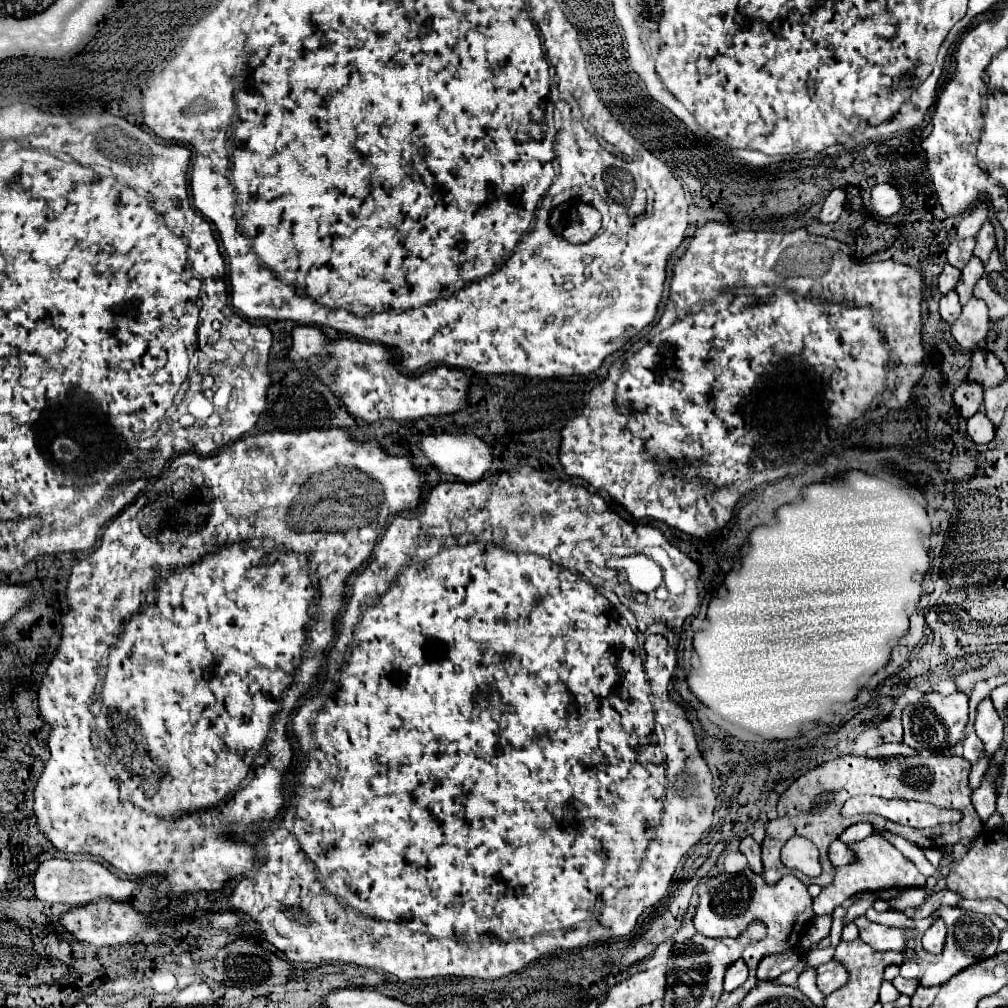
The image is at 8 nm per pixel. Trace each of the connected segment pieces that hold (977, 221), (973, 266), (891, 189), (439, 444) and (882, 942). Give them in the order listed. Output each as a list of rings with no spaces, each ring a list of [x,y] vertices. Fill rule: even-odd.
[[[976,202],[974,208],[970,208],[966,212],[966,216],[962,216],[960,224],[958,224],[958,238],[968,238],[968,236],[976,236],[976,232],[980,230],[980,226],[988,220],[988,206],[984,202]]]
[[[972,256],[970,262],[964,266],[962,276],[960,276],[960,280],[958,280],[958,286],[956,286],[956,292],[958,292],[962,304],[968,302],[968,298],[970,298],[970,294],[972,294],[972,288],[974,288],[974,284],[978,282],[978,278],[980,278],[982,274],[984,274],[984,264],[980,264],[980,258]]]
[[[876,184],[872,188],[872,214],[878,218],[894,216],[902,206],[898,188],[892,184]]]
[[[424,434],[418,440],[418,450],[432,462],[432,466],[438,472],[444,474],[452,474],[456,478],[460,478],[466,484],[478,482],[490,468],[492,464],[492,450],[476,436],[468,436],[468,434],[460,434],[460,436],[452,436],[452,434]]]
[[[864,916],[854,920],[854,924],[860,930],[860,940],[864,940],[874,950],[902,952],[906,948],[906,934],[914,932],[914,928],[894,928],[894,926],[876,924],[876,922],[866,920]]]

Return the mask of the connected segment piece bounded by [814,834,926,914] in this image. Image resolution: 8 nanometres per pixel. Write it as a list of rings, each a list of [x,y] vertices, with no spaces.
[[[872,834],[860,842],[848,844],[852,854],[856,856],[854,862],[846,866],[834,868],[834,880],[832,884],[824,886],[820,896],[814,898],[814,914],[830,914],[836,906],[840,906],[844,900],[858,892],[882,892],[884,888],[908,888],[910,878],[914,878],[914,888],[926,886],[926,876],[920,874],[915,864],[908,858],[904,858],[890,842],[884,840],[880,834]]]

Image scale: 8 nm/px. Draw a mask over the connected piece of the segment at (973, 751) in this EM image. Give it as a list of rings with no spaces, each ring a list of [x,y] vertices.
[[[972,732],[964,738],[964,758],[968,758],[972,764],[978,762],[978,758],[984,754],[984,744],[980,742],[980,738]]]

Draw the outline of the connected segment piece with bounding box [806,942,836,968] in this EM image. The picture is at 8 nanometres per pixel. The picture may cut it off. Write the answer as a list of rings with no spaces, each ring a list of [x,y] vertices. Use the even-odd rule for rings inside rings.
[[[834,942],[830,944],[830,948],[824,948],[824,950],[820,950],[820,948],[812,948],[810,952],[808,952],[808,958],[806,958],[806,966],[820,966],[820,964],[824,964],[824,962],[828,962],[828,960],[832,960],[832,956],[834,956]]]

